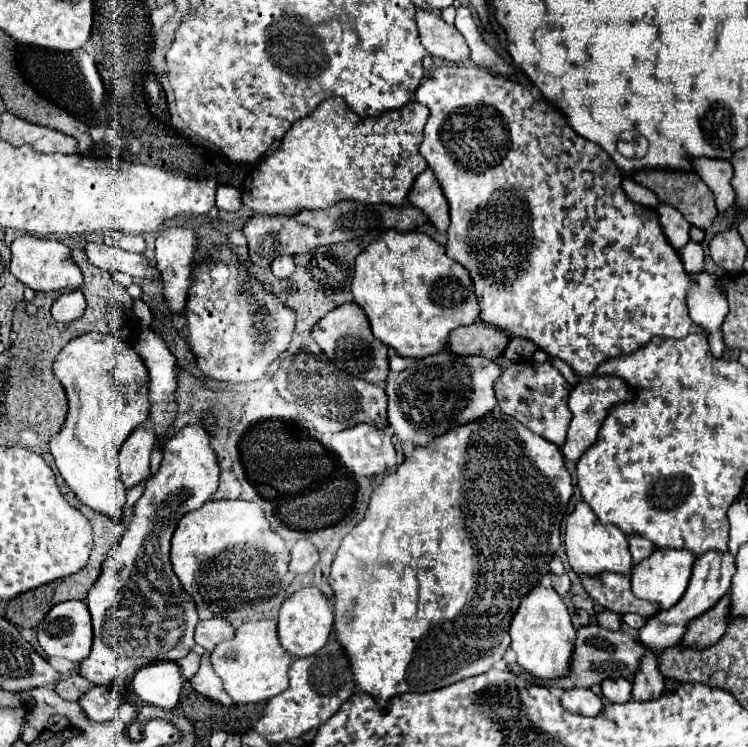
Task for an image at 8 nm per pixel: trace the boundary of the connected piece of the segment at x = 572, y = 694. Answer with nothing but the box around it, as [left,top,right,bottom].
[560,689,602,717]

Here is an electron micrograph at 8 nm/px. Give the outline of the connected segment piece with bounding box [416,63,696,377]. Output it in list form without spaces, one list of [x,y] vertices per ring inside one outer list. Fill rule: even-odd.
[[[442,65],[432,69],[426,79],[416,89],[416,101],[430,109],[428,123],[424,127],[424,141],[420,145],[420,155],[426,159],[428,167],[436,175],[444,197],[448,201],[450,227],[448,227],[448,243],[446,253],[460,265],[470,271],[470,279],[474,281],[476,301],[480,305],[480,321],[490,325],[492,329],[506,331],[510,337],[522,337],[534,343],[538,349],[546,351],[550,357],[558,357],[572,367],[572,371],[580,377],[588,377],[596,371],[598,365],[616,359],[620,355],[630,355],[642,349],[652,337],[672,337],[680,339],[692,331],[692,321],[688,315],[686,295],[696,281],[686,273],[678,251],[666,241],[662,233],[658,213],[652,207],[638,205],[628,199],[622,189],[622,171],[616,163],[602,151],[598,145],[574,133],[574,129],[566,123],[564,115],[558,113],[546,99],[538,97],[530,87],[506,79],[502,75],[494,75],[488,69],[476,65]]]

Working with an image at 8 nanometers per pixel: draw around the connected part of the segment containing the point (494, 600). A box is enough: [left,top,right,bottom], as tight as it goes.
[330,409,572,705]

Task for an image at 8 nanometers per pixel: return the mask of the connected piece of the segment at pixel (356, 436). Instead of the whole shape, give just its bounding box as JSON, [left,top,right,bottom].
[332,423,396,477]

